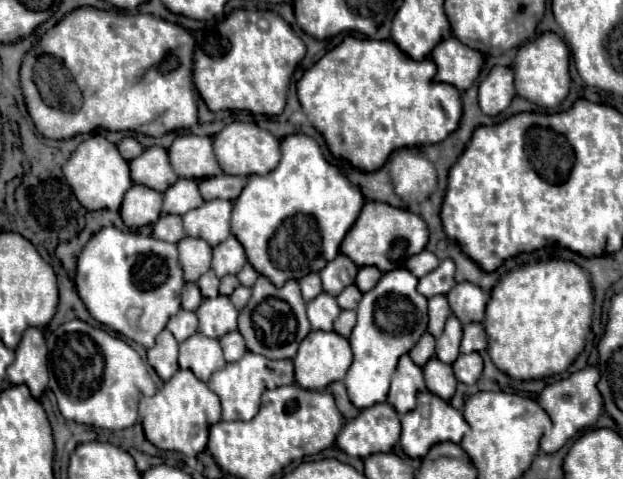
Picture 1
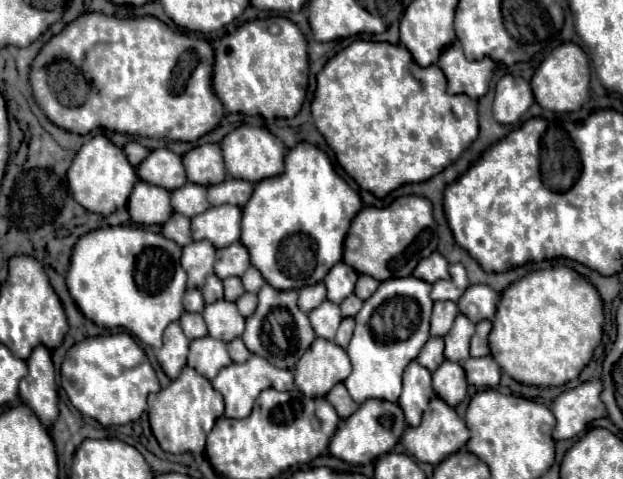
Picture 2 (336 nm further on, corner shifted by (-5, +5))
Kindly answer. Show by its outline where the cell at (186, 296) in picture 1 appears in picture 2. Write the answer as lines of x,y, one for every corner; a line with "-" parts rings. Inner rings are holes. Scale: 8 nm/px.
188,289
184,295
184,309
192,311
192,313
200,313
204,309
204,297
198,289

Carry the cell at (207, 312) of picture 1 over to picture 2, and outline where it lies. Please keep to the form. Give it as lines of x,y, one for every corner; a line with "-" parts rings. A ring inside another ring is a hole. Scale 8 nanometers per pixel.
214,301
204,307
202,311
204,321
208,325
210,337
216,337
220,341
232,341
242,335
244,331
244,317
236,309
236,303
230,301

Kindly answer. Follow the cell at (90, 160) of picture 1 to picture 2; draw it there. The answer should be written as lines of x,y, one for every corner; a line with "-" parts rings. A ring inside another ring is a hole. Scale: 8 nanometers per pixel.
96,135
88,143
84,143
68,169
68,183
74,201
80,203
84,209
100,215
110,215
116,209
124,207
136,181
136,169
124,157
124,151
104,135

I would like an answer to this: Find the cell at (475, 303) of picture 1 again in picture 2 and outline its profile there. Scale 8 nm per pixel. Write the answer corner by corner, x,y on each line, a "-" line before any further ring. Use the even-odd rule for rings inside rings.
470,285
458,301
458,309
472,321
478,323
482,319
494,319
498,303
498,293
488,285

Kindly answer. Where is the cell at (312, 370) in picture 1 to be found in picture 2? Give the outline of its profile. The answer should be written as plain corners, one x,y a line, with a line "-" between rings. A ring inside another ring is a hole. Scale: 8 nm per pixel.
314,339
314,343
300,357
294,383
308,397
324,397
332,385
342,383
352,371
348,353
334,341

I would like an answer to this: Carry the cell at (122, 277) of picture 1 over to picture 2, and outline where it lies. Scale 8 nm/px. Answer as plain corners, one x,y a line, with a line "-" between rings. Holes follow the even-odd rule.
102,227
96,231
86,233
80,237
80,241
74,245
70,269
66,275
66,285
80,307
80,311
92,319
100,327
122,327
124,331
138,337
142,343
150,347
162,345
162,333
164,329
178,321
184,307
182,297
186,291
186,271
180,265
180,245
166,239
160,233
152,233
146,229
134,229
134,227

